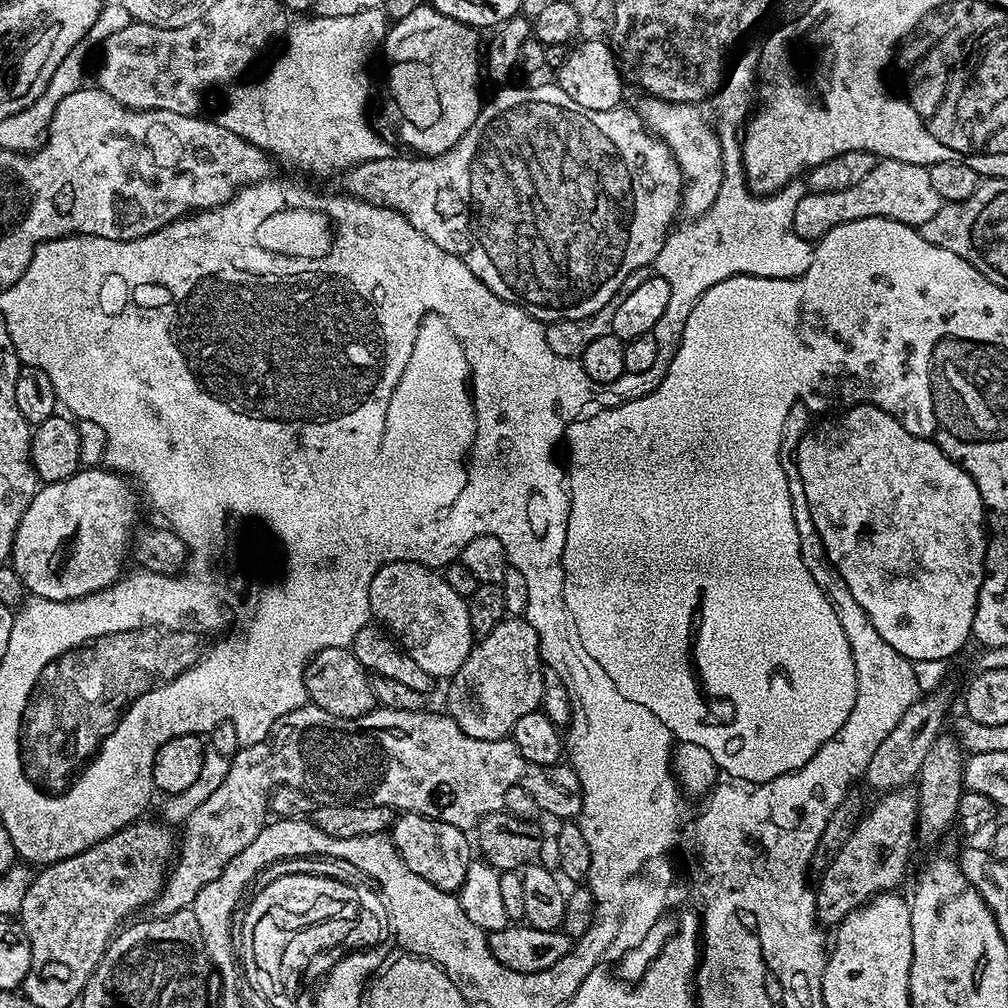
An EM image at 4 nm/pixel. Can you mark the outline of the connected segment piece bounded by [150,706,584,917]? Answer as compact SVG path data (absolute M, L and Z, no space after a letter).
M311 706L283 716L271 739L249 748L241 748L229 759L222 786L218 786L218 790L214 790L214 794L210 794L210 798L206 798L206 802L202 802L202 806L198 806L198 810L194 810L194 814L190 814L190 818L184 821L184 833L179 833L178 836L178 855L164 881L163 890L150 905L151 915L169 916L183 908L191 908L202 886L210 886L210 882L214 882L214 878L218 878L218 874L226 870L230 861L242 854L242 850L246 850L246 846L250 846L254 838L258 838L258 834L270 820L272 794L282 787L297 788L317 805L386 806L401 813L417 812L438 822L450 822L450 826L472 830L484 816L501 811L506 790L517 787L522 781L522 787L534 794L534 802L538 802L545 817L557 816L560 822L572 822L579 817L580 807L584 805L584 795L580 789L578 774L567 763L538 766L534 762L526 762L511 738L470 738L470 734L460 729L458 722L454 722L443 711L440 712L425 710L411 713L407 717L408 732L400 732L397 736L392 732L383 732L380 728L353 726L334 719L326 714L326 710Z

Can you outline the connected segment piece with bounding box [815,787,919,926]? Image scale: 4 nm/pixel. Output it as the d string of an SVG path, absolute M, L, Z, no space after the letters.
M911 787L899 788L896 791L885 792L879 797L876 805L869 807L857 822L849 841L837 851L837 856L830 862L819 877L820 888L816 893L816 917L821 925L839 925L856 908L861 908L866 901L873 896L879 896L882 892L890 892L899 889L904 875L908 872L908 851L914 847L916 840L916 815L918 814L917 793Z

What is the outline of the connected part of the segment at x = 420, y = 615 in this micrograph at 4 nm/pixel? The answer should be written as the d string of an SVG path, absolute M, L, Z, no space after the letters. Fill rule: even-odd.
M405 560L382 566L370 582L370 606L372 616L433 678L452 677L472 652L468 600L456 594L439 571Z

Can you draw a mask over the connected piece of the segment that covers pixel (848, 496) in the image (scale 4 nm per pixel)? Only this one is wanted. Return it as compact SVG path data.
M861 402L841 412L844 412L841 416L836 416L833 420L824 420L817 428L815 425L805 432L802 442L798 442L796 451L798 474L802 474L802 487L806 490L806 502L810 502L810 516L814 518L814 526L822 538L822 546L826 550L828 560L836 568L842 582L850 586L850 594L854 594L858 606L866 610L878 634L882 634L882 638L890 642L890 646L894 646L898 654L902 654L910 661L924 659L951 661L951 656L972 636L976 603L984 581L986 509L978 494L978 486L974 478L970 478L968 471L953 463L937 444L924 440L921 436L910 434L906 426L898 423L890 413L877 408L875 403Z

